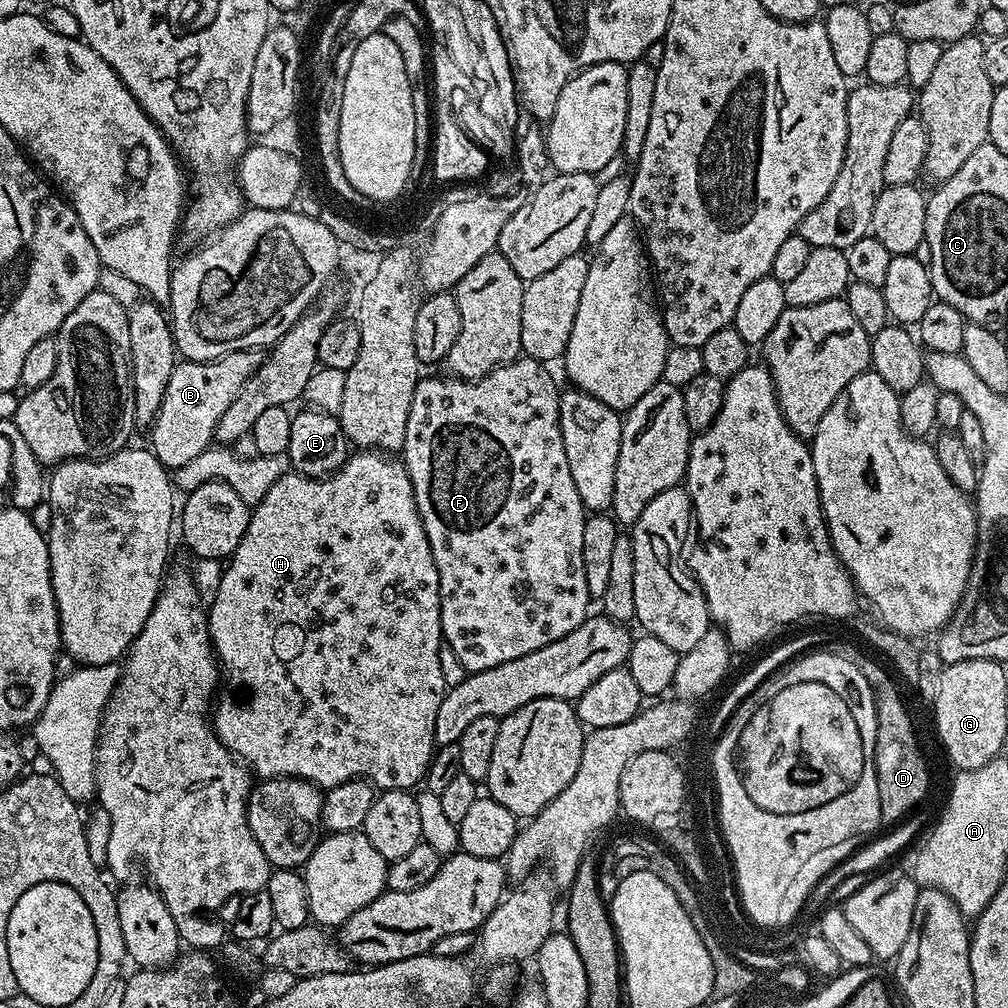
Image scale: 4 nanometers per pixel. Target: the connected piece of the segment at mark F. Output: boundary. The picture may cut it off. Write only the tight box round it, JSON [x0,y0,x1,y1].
[402,355,590,673]

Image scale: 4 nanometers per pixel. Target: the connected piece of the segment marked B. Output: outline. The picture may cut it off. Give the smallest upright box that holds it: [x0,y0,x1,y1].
[150,348,265,470]

